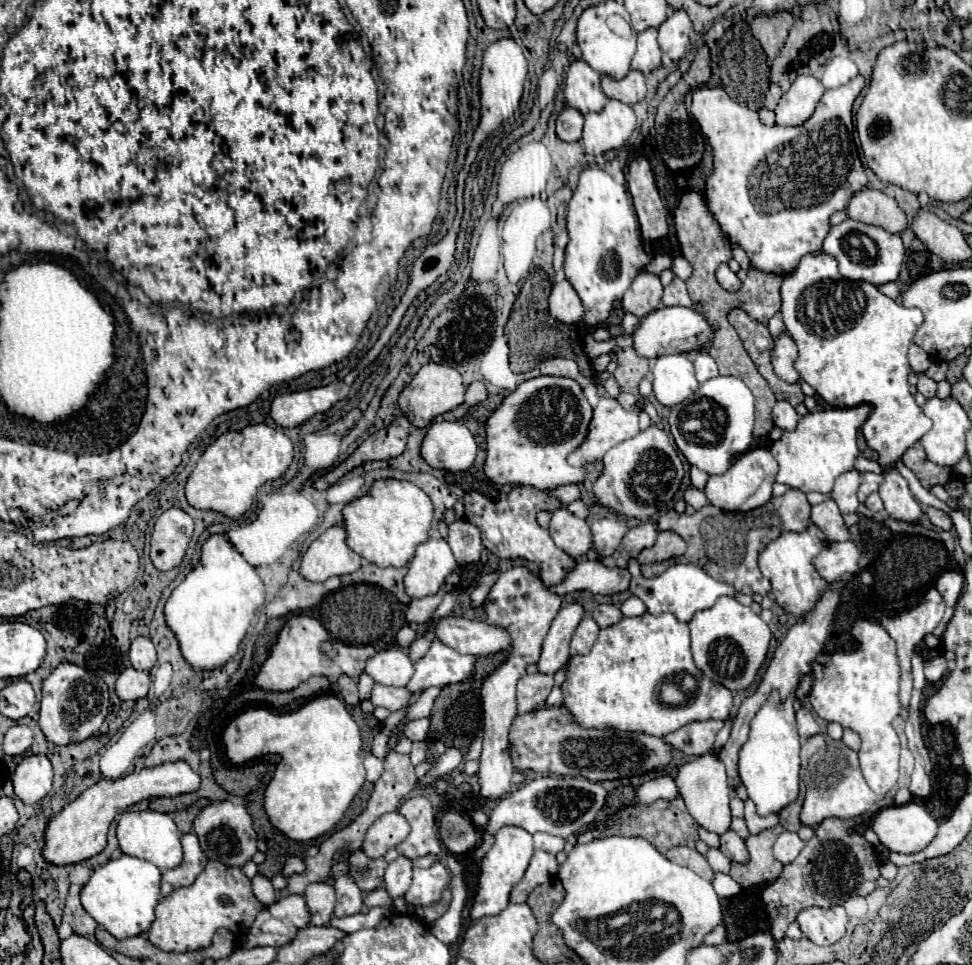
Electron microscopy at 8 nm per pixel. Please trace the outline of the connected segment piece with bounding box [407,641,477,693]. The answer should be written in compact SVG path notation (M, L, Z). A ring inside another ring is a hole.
M433 641L427 655L415 663L415 675L407 689L415 693L431 685L445 687L459 683L471 675L475 661L475 655L461 655L457 649L451 649L441 641Z

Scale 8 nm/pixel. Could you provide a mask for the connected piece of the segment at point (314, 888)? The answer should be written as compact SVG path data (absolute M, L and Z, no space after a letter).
M311 883L305 891L311 909L311 925L327 925L335 907L335 889L329 883Z

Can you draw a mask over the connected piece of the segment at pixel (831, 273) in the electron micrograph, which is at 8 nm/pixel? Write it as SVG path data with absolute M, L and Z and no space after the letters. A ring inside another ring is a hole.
M825 253L805 255L799 267L783 277L781 299L785 329L799 347L795 369L799 371L801 379L815 387L815 391L833 407L845 409L863 403L871 405L871 415L863 423L865 441L871 449L879 453L877 461L879 465L883 465L883 469L895 469L903 453L931 429L931 419L925 417L921 407L915 403L907 381L907 375L911 371L907 363L907 351L917 327L923 323L923 313L919 309L909 309L901 305L895 299L889 299L871 283L841 277L837 271L837 261Z

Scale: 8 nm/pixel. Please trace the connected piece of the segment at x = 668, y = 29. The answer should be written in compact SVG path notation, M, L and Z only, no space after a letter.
M673 11L671 17L659 27L659 45L673 61L679 61L685 55L689 45L689 35L693 31L691 19L685 11Z

